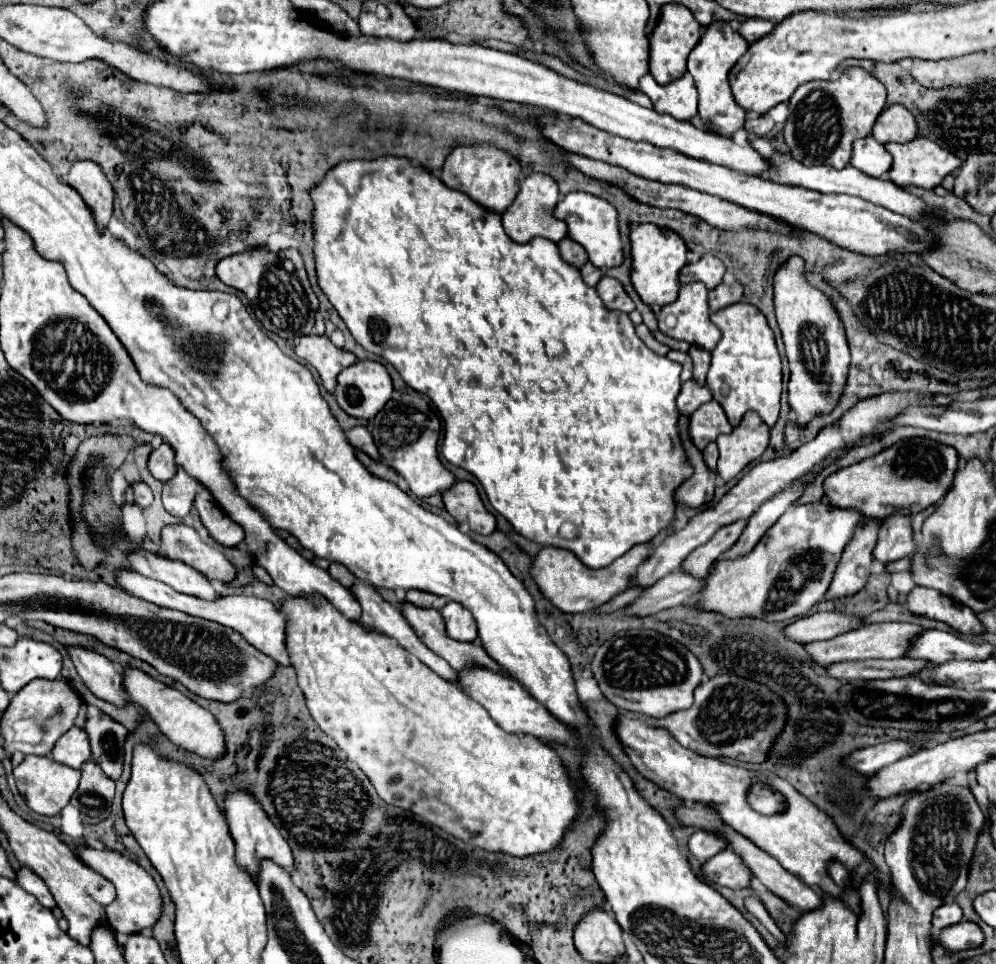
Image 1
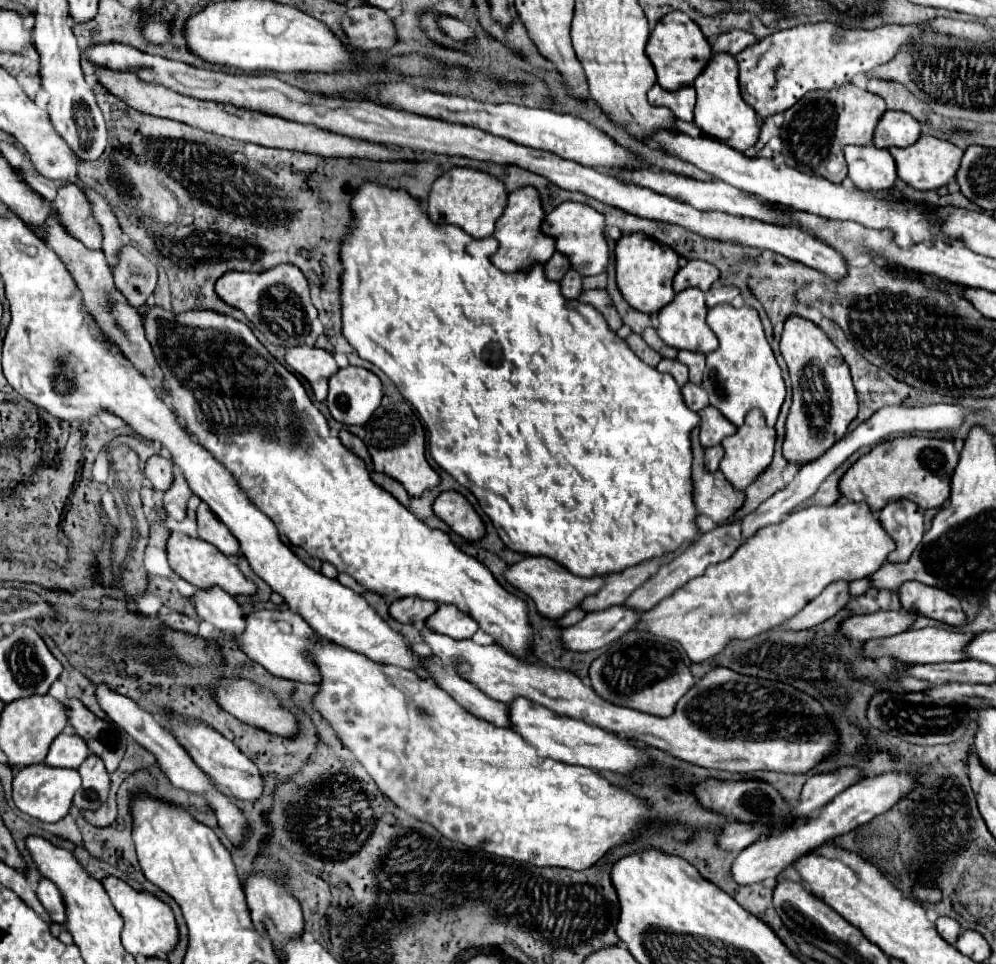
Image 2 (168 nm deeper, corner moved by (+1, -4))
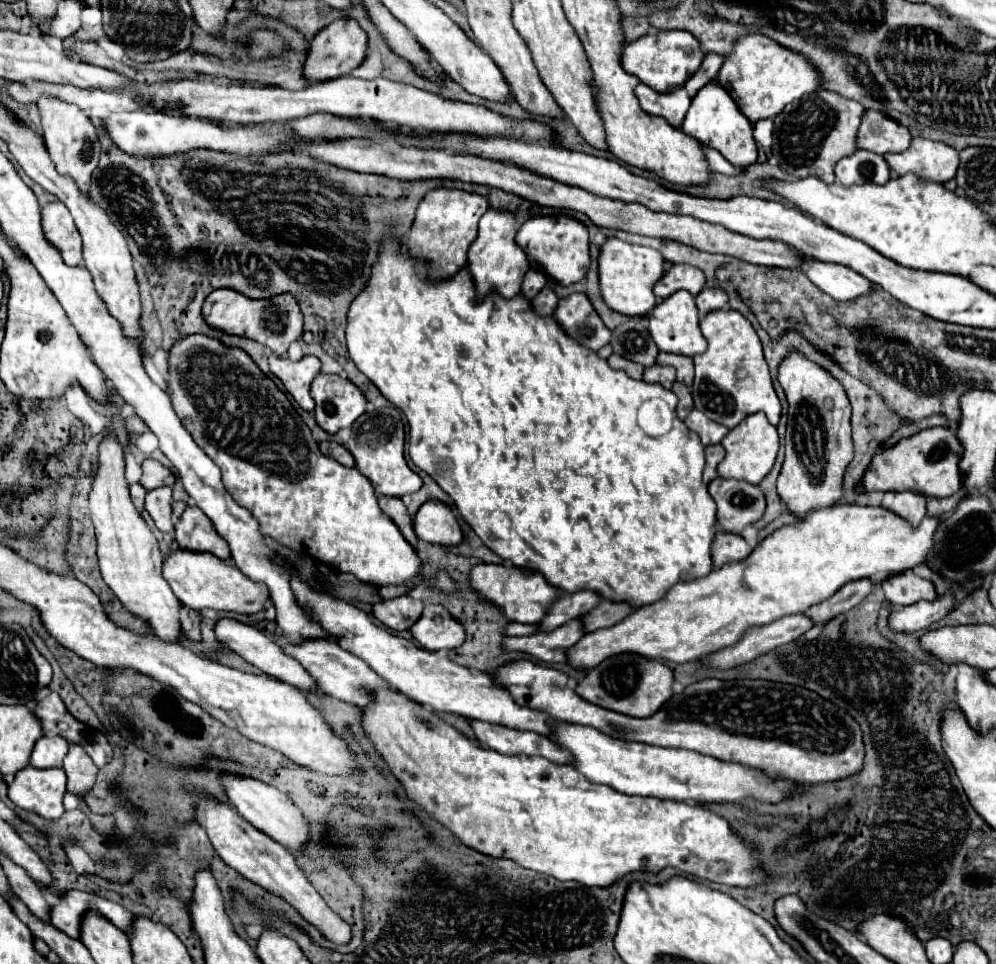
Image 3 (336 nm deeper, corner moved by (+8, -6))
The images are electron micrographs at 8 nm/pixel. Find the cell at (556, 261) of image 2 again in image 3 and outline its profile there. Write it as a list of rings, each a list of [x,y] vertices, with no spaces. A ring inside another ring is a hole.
[[[530,268],[530,270],[526,272],[526,276],[524,276],[524,282],[522,282],[522,290],[520,290],[520,294],[522,294],[524,298],[532,300],[532,298],[544,288],[544,284],[546,284],[544,274],[538,272],[538,270],[534,270],[534,268]]]

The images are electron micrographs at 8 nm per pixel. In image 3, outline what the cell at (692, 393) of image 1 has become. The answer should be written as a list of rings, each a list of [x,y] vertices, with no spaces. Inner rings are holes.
[[[674,382],[672,386],[672,392],[678,396],[678,406],[676,406],[676,414],[680,420],[684,420],[690,410],[694,408],[694,402],[692,402],[692,394],[688,390],[688,386],[682,386],[682,382]]]

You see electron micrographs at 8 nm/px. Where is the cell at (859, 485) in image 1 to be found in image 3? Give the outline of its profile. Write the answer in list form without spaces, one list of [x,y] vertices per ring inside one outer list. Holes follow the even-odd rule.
[[[942,426],[936,428],[926,428],[910,438],[902,438],[896,446],[882,450],[880,454],[876,454],[868,466],[868,470],[862,476],[862,488],[864,492],[876,492],[876,490],[912,490],[912,492],[920,492],[924,496],[932,496],[932,498],[948,498],[952,494],[956,494],[962,488],[962,472],[958,470],[958,462],[962,458],[962,444],[958,442],[958,436]]]

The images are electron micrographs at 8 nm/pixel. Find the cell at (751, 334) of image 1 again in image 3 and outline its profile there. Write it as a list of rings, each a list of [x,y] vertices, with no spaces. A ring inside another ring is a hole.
[[[714,310],[706,316],[700,318],[700,330],[708,342],[708,348],[704,354],[694,356],[694,368],[696,368],[696,378],[692,384],[692,398],[694,398],[694,408],[702,410],[706,418],[712,422],[718,422],[726,428],[738,426],[746,416],[754,412],[764,412],[768,416],[770,424],[778,424],[780,420],[780,400],[772,388],[772,378],[768,372],[768,364],[762,354],[762,344],[758,334],[754,332],[752,324],[736,310]]]

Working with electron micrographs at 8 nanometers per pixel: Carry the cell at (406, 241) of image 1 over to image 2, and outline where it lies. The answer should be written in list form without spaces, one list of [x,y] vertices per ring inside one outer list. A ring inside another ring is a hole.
[[[363,182],[353,194],[351,194],[351,224],[347,226],[347,234],[341,240],[341,254],[339,260],[343,264],[343,272],[339,274],[339,300],[341,300],[341,308],[343,308],[343,336],[347,338],[347,342],[357,350],[357,354],[363,360],[373,362],[377,368],[381,368],[399,388],[399,392],[417,408],[417,412],[423,418],[423,424],[429,432],[429,452],[433,456],[433,460],[445,468],[459,484],[467,486],[475,498],[479,500],[483,512],[493,520],[501,540],[513,548],[515,552],[523,552],[523,554],[531,554],[531,556],[547,556],[559,564],[563,564],[565,568],[569,568],[569,572],[577,574],[577,576],[597,576],[597,574],[607,574],[607,572],[621,572],[627,566],[635,566],[643,560],[649,560],[653,556],[661,556],[665,552],[673,552],[677,548],[681,548],[683,542],[693,542],[697,538],[697,526],[695,526],[695,518],[697,518],[697,510],[693,506],[693,482],[691,482],[691,442],[689,442],[689,432],[691,428],[695,428],[699,424],[699,416],[693,410],[687,410],[687,406],[683,404],[681,392],[677,382],[673,380],[673,376],[661,374],[657,372],[653,366],[645,364],[631,348],[629,344],[625,344],[623,338],[617,336],[617,332],[609,332],[609,324],[605,324],[605,320],[601,320],[601,312],[597,312],[595,308],[589,308],[589,304],[577,304],[577,300],[565,300],[561,296],[561,284],[553,282],[545,276],[545,268],[543,264],[531,264],[527,270],[517,270],[517,272],[501,272],[499,268],[493,266],[491,256],[497,252],[499,242],[489,236],[489,238],[471,238],[463,228],[459,226],[445,226],[445,224],[437,224],[433,222],[427,212],[421,208],[419,200],[413,200],[405,190],[401,188],[389,188],[389,186],[381,186],[377,182]]]

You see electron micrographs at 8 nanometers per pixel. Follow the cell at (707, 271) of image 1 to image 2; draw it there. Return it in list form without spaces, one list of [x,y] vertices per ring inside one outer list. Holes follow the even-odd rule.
[[[689,260],[675,276],[673,288],[675,292],[681,292],[685,288],[699,288],[707,292],[715,280],[719,280],[719,270],[705,262],[705,260]]]

